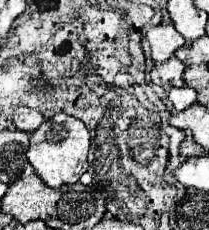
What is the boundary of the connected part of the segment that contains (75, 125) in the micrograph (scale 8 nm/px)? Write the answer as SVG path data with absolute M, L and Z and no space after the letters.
M56 113L54 117L46 119L34 133L30 133L30 145L26 151L26 159L34 167L36 175L48 187L60 187L66 183L78 183L78 179L86 173L88 147L90 147L90 133L84 127L84 123L64 113Z

